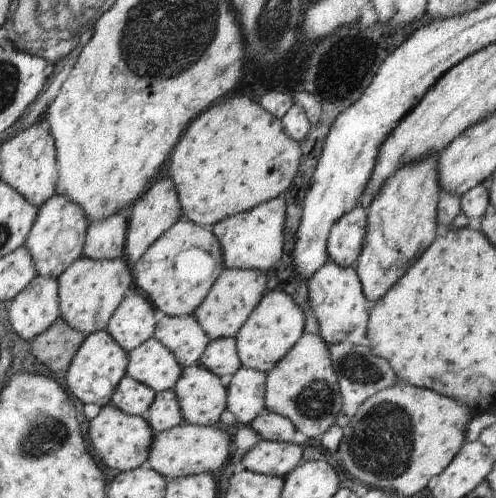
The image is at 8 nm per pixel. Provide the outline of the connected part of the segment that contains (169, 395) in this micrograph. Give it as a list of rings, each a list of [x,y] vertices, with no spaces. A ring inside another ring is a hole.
[[[174,390],[156,393],[153,403],[147,410],[145,420],[156,432],[164,432],[183,423]]]

